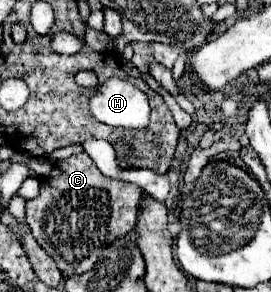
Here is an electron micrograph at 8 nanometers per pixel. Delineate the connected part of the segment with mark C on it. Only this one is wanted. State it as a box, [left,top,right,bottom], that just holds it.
[26,152,142,276]

